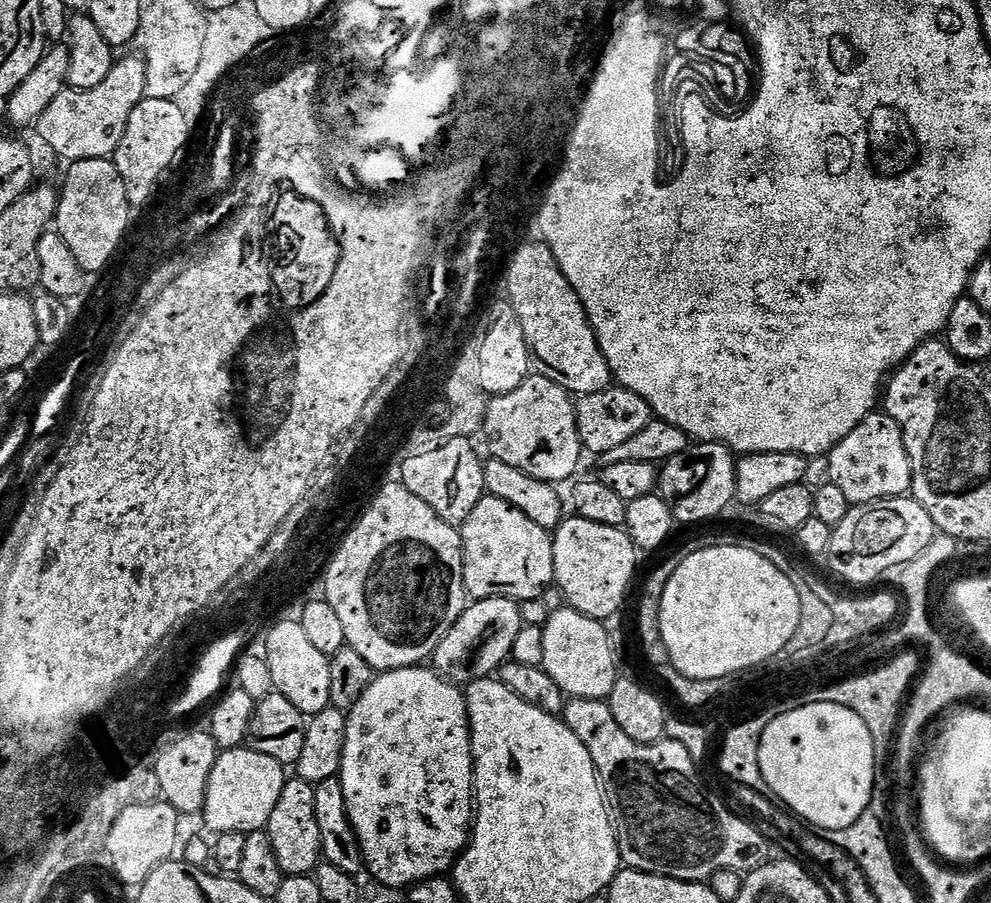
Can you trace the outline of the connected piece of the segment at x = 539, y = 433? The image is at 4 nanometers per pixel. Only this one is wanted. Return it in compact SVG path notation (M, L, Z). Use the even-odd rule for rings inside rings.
M530 374L518 390L491 397L484 414L483 436L492 451L491 459L506 462L530 478L560 486L563 480L571 481L580 468L582 445L573 397L545 376Z

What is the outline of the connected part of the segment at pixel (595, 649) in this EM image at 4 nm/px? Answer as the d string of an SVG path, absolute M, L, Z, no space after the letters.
M565 607L551 613L544 625L544 671L558 682L558 686L568 698L594 698L607 700L618 679L616 656L612 653L612 640L603 623Z

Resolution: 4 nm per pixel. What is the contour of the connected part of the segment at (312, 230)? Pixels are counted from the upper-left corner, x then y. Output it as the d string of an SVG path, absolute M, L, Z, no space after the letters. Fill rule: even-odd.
M284 196L284 204L280 204L280 212L276 214L275 226L278 249L276 283L284 300L292 305L316 302L319 295L326 292L325 285L331 280L338 259L337 245L329 235L321 209L315 204L308 204L308 201Z

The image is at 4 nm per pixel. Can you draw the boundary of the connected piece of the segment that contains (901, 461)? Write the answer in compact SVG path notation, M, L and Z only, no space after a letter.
M883 410L871 412L838 446L827 453L827 479L842 490L849 505L869 504L875 500L892 500L896 496L908 496L912 491L910 454L906 454L906 442L902 438L902 426L894 422Z

